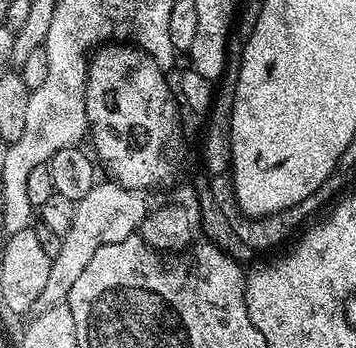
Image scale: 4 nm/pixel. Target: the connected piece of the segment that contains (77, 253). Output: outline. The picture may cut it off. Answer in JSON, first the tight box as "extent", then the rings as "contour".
{"extent":[33,179,148,312],"contour":[[[108,179],[97,182],[85,196],[77,202],[73,218],[73,225],[62,237],[62,248],[57,258],[52,259],[49,278],[42,287],[42,293],[33,305],[35,312],[48,310],[52,306],[63,304],[69,295],[75,280],[82,275],[82,270],[90,263],[99,246],[122,242],[133,236],[140,228],[148,206],[141,190],[122,189],[119,184]]]}

